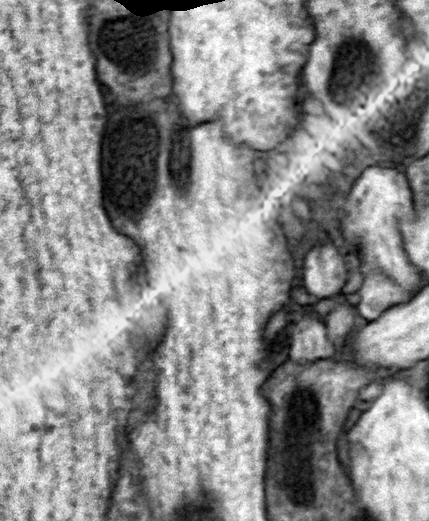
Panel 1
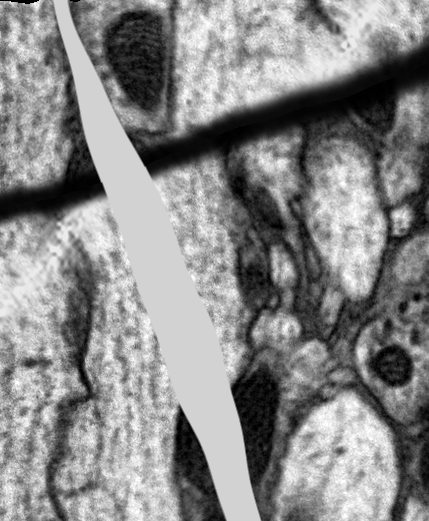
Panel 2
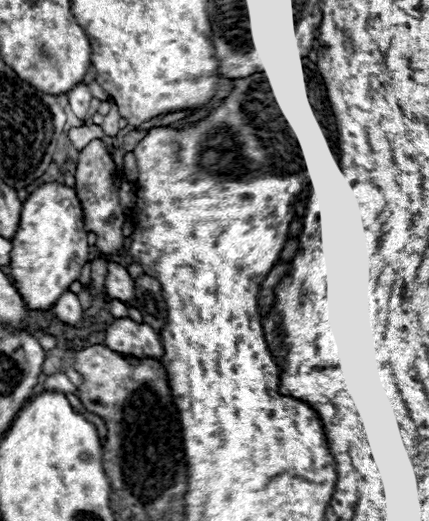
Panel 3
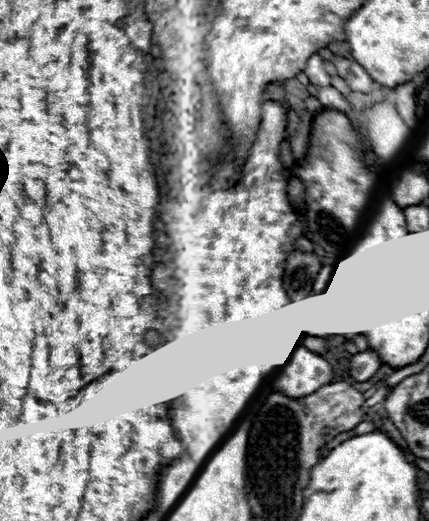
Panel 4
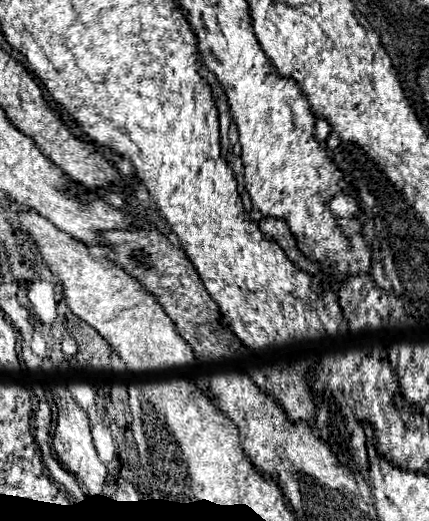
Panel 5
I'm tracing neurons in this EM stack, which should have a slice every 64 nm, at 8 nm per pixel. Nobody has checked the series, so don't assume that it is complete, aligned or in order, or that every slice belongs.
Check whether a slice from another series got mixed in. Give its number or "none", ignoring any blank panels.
5

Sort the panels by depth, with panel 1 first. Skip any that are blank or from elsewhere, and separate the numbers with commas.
1, 3, 2, 4

